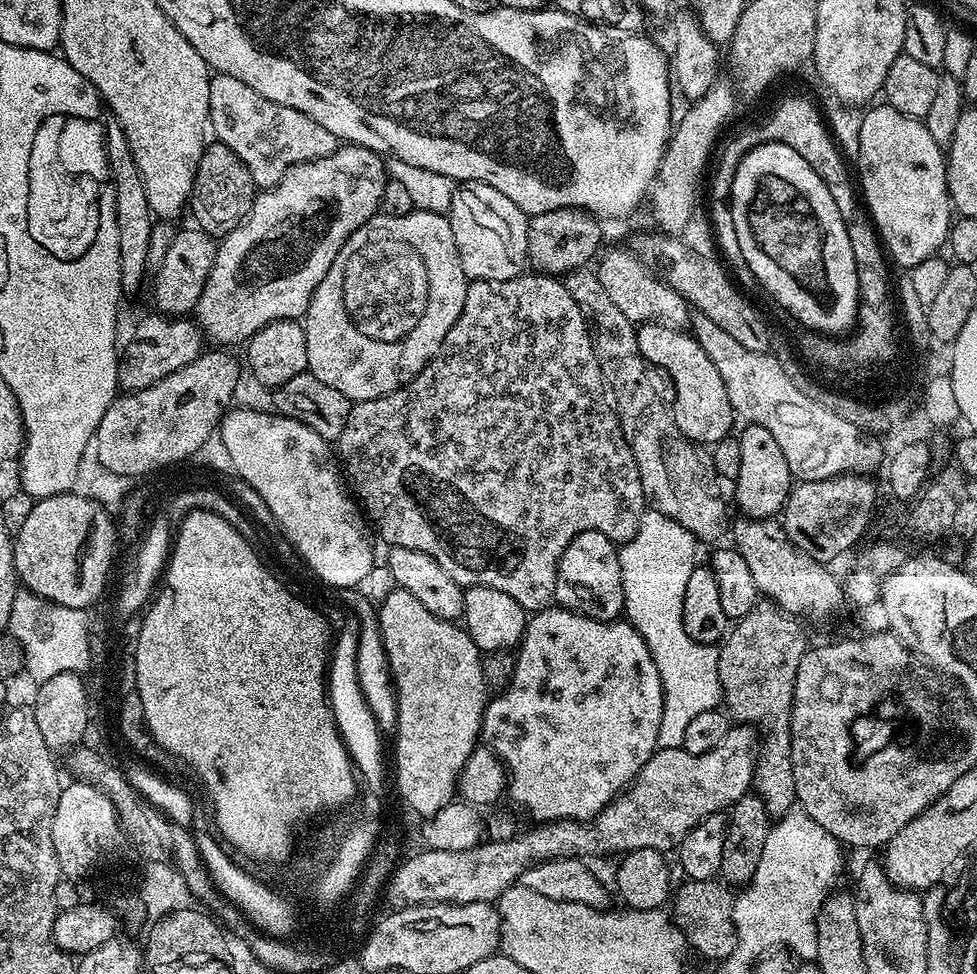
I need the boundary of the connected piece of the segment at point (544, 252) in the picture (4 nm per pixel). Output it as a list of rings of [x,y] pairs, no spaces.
[[[559,208],[531,217],[528,221],[527,263],[531,267],[533,264],[537,273],[557,278],[563,278],[569,272],[591,265],[594,257],[601,251],[600,224],[597,217],[591,212],[585,212],[583,208]]]

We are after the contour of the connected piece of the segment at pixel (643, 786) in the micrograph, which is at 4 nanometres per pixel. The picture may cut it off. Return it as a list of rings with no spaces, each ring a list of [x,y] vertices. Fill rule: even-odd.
[[[733,725],[728,729],[726,739],[721,742],[716,754],[704,753],[704,758],[690,758],[688,751],[682,747],[661,748],[653,751],[636,780],[632,782],[620,795],[614,799],[618,803],[618,851],[622,844],[622,854],[644,848],[659,850],[667,853],[677,849],[686,834],[698,825],[700,816],[706,819],[706,812],[721,806],[724,811],[737,803],[749,793],[752,785],[753,770],[755,768],[755,753],[758,746],[758,733],[752,725]]]

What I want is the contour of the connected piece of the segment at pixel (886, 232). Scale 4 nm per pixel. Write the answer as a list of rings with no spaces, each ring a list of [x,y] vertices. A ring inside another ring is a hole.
[[[881,106],[881,108],[869,107],[863,113],[864,121],[860,127],[858,134],[858,150],[860,155],[858,163],[860,163],[860,176],[858,172],[858,184],[862,189],[862,200],[866,205],[866,211],[886,249],[887,255],[893,261],[896,260],[904,267],[904,270],[911,270],[914,266],[918,266],[918,262],[922,262],[926,258],[937,255],[944,248],[946,241],[949,239],[949,229],[954,221],[954,209],[948,199],[948,169],[946,167],[945,153],[938,146],[938,142],[934,142],[934,138],[930,138],[930,130],[926,130],[926,126],[916,118],[911,116],[903,116],[898,110]]]

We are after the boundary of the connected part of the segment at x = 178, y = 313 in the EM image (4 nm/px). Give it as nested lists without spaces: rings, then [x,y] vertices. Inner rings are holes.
[[[189,226],[175,233],[165,256],[158,262],[157,268],[160,269],[152,284],[157,313],[171,318],[184,318],[195,313],[198,298],[202,298],[202,290],[206,286],[206,278],[214,266],[217,247],[217,241],[207,236],[201,228]]]

